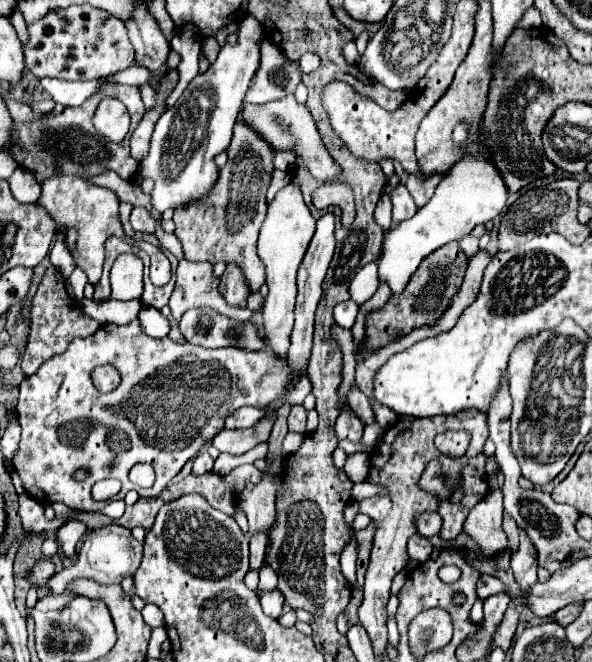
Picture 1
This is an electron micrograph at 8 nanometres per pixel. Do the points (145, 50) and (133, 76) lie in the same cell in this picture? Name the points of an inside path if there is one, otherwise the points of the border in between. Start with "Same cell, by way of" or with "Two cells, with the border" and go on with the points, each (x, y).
Two cells, with the border (135, 64), (140, 67), (145, 67), (146, 69), (148, 69), (148, 71), (150, 71), (150, 81), (148, 81), (149, 84)

